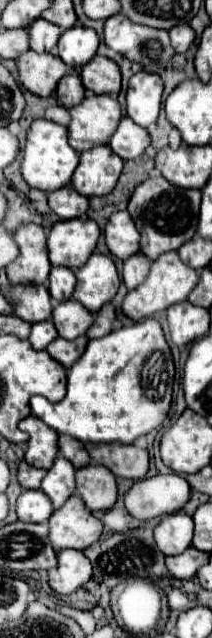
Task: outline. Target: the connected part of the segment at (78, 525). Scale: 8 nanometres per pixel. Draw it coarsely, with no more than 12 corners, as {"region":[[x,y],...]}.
{"region":[[76,493],[52,513],[54,551],[84,549],[102,523]]}

